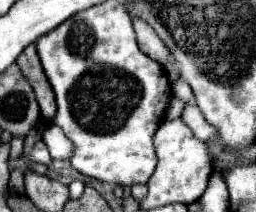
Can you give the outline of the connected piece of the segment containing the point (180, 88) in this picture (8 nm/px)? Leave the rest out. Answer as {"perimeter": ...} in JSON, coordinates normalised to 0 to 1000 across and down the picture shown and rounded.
{"perimeter":[[[695,377],[695,387],[680,396],[672,434],[680,434],[695,462],[711,462],[727,491],[758,491],[758,481],[766,481],[766,472],[758,472],[758,443],[750,443],[750,415],[742,415],[727,387],[711,387],[711,377]]]}

